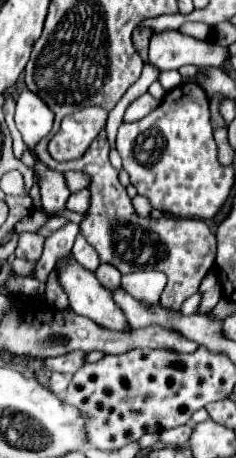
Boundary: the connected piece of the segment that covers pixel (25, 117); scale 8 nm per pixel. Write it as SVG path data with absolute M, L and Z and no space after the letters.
M24 89L16 101L16 127L30 151L52 131L52 109L32 91Z

